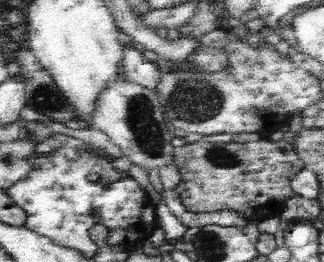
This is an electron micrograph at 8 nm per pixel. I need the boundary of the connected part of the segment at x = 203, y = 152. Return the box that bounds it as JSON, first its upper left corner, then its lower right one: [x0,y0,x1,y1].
[173,136,305,223]

